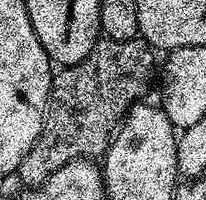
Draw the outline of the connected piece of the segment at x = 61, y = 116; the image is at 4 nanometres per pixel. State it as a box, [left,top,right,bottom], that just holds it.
[18,37,158,183]

